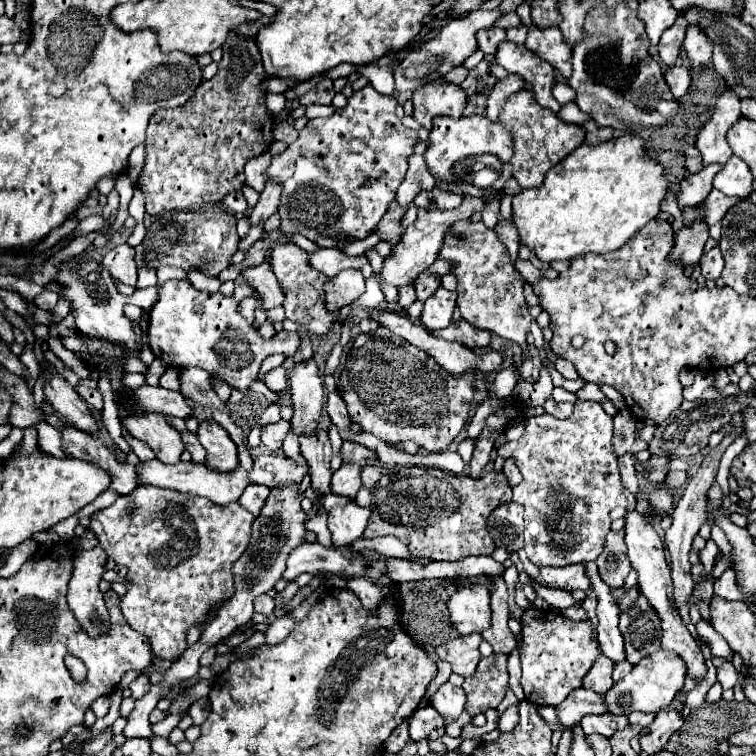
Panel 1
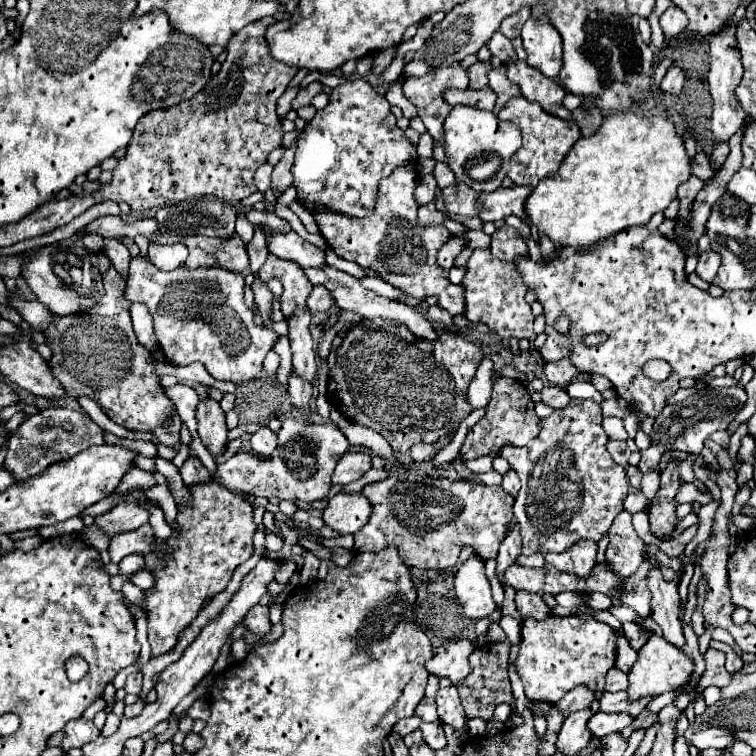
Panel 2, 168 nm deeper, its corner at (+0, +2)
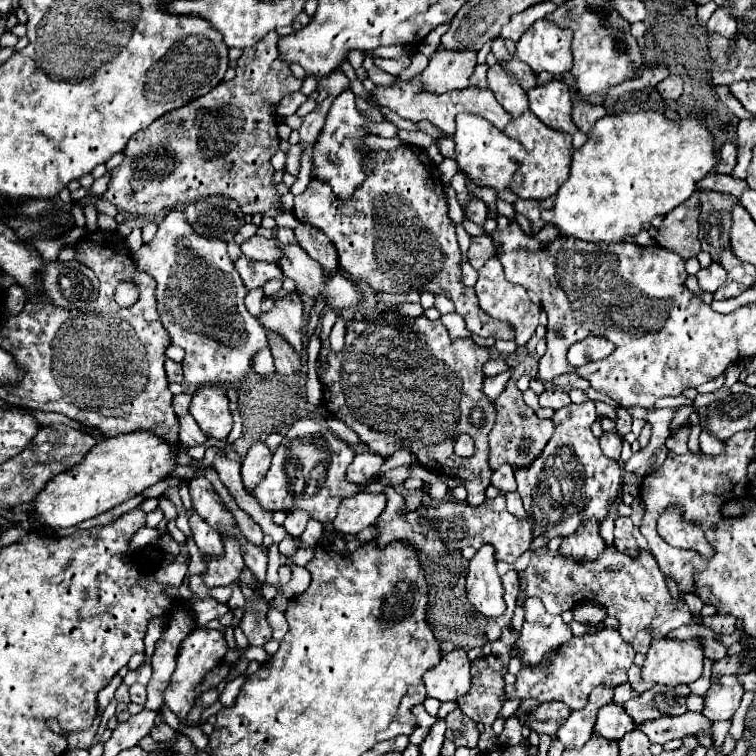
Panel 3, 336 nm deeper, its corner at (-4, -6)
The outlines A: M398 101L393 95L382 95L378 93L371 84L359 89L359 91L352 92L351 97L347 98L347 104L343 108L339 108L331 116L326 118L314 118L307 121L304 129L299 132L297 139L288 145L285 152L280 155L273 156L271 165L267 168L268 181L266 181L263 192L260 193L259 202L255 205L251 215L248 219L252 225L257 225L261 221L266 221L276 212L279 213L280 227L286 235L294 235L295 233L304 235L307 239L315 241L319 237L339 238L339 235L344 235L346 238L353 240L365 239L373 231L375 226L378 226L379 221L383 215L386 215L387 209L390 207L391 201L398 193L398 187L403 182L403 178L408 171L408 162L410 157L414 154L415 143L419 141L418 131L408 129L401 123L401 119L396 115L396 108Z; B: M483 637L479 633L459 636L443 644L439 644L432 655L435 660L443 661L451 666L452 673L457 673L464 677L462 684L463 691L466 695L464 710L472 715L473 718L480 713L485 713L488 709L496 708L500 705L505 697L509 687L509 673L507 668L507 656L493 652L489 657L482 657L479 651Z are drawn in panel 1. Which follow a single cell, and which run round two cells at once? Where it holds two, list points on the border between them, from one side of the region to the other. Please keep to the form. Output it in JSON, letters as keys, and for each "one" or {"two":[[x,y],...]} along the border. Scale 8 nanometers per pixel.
{"A":{"two":[[268,180],[276,181],[281,187],[278,211]]},"B":{"two":[[482,657],[476,664],[474,672],[465,678]]}}

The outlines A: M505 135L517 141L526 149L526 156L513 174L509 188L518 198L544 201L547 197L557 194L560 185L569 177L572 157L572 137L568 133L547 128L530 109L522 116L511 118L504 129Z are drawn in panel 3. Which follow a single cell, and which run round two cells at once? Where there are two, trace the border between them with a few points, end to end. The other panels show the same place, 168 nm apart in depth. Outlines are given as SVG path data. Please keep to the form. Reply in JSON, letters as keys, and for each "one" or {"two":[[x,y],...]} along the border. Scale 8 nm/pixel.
{"A":"one"}

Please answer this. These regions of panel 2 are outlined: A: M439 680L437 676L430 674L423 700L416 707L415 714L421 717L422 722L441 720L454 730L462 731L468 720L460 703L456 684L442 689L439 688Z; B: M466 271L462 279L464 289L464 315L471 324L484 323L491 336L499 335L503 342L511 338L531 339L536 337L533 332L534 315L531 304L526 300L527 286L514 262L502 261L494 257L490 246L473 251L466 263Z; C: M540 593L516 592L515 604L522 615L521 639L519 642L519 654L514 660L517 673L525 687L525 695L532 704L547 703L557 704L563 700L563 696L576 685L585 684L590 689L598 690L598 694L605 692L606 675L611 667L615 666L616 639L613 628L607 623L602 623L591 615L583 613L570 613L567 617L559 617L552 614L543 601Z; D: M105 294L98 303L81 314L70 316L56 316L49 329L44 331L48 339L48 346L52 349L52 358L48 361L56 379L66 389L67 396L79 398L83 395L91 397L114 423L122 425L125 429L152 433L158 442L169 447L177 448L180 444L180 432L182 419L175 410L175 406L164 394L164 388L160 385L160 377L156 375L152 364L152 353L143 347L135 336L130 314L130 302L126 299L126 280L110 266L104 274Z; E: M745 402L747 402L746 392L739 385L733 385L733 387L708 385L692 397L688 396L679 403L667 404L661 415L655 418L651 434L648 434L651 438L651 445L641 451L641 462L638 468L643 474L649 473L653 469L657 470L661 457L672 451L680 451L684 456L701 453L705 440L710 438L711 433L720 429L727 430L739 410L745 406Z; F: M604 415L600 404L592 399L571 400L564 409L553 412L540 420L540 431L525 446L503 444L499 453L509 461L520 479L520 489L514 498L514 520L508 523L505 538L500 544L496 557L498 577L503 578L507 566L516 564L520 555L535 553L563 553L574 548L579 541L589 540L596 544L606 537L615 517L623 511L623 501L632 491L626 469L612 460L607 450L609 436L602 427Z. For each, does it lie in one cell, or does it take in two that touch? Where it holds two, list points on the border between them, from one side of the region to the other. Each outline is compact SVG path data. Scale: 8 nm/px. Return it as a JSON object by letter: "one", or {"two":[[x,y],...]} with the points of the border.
{"A":{"two":[[440,688],[435,697],[436,713],[439,719]]},"B":"one","C":{"two":[[551,614],[540,619],[531,616],[522,618]]},"D":"one","E":"one","F":{"two":[[514,520],[520,529],[522,554]]}}

